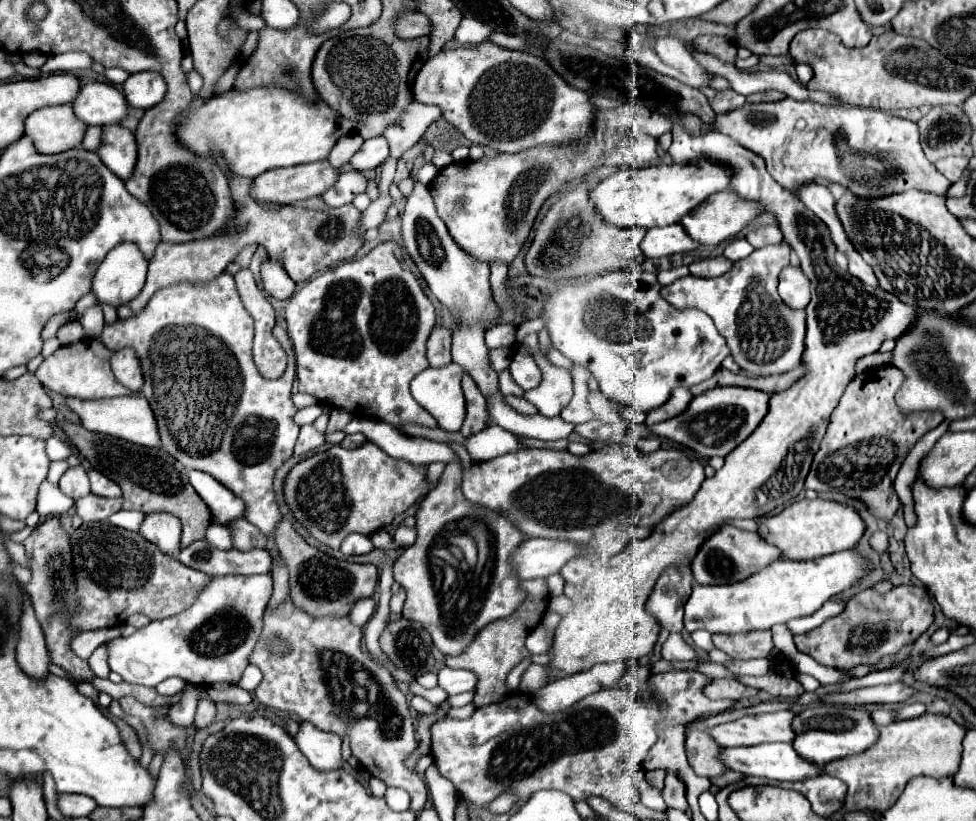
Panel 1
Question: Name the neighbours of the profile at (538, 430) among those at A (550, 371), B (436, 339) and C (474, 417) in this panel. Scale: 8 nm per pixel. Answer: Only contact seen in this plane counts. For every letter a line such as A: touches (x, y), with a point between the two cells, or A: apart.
A: touches (547, 416)
B: apart
C: touches (487, 410)

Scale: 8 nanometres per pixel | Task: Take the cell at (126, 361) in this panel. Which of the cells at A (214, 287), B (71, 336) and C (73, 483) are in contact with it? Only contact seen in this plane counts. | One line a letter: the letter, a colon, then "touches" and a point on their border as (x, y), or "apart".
A: touches (138, 362)
B: apart
C: apart

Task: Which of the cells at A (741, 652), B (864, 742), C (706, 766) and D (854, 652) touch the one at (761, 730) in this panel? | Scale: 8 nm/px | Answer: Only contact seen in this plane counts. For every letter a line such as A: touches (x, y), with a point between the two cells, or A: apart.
A: apart
B: touches (793, 729)
C: touches (714, 739)
D: apart

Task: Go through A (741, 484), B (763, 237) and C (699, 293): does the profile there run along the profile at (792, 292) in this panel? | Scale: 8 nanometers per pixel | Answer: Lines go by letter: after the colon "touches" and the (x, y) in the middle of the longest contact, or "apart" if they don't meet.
A: touches (809, 285)
B: apart
C: touches (780, 295)

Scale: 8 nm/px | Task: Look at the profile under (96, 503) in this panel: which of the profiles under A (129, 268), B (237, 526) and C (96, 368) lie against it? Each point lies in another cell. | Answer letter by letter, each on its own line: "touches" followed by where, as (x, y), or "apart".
A: apart
B: apart
C: apart

